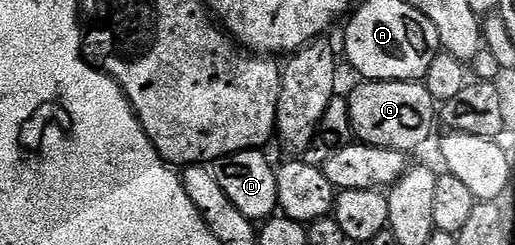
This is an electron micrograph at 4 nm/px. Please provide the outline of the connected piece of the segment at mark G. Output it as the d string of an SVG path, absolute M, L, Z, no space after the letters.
M363 82L360 83L360 88L355 93L350 93L349 96L349 114L351 115L351 130L352 133L362 143L372 144L378 148L388 148L389 150L397 150L398 152L405 152L408 154L414 153L414 148L419 148L431 136L431 131L434 130L435 124L437 128L437 101L432 98L427 89L426 83L423 82Z

